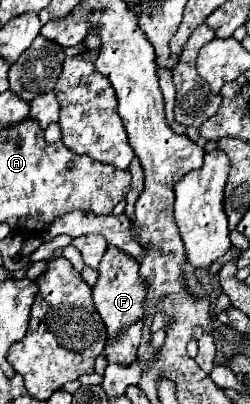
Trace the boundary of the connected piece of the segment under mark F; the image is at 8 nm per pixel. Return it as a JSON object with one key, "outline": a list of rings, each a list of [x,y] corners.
{"outline":[[[108,246],[102,262],[100,262],[100,278],[96,282],[96,286],[92,288],[92,296],[94,296],[94,304],[98,314],[102,316],[106,330],[108,330],[108,338],[116,338],[120,330],[124,330],[126,326],[142,320],[144,316],[144,302],[146,302],[146,290],[148,290],[148,282],[144,282],[142,274],[140,274],[140,266],[138,260],[134,260],[132,256],[124,254],[120,248],[116,246]]]}

